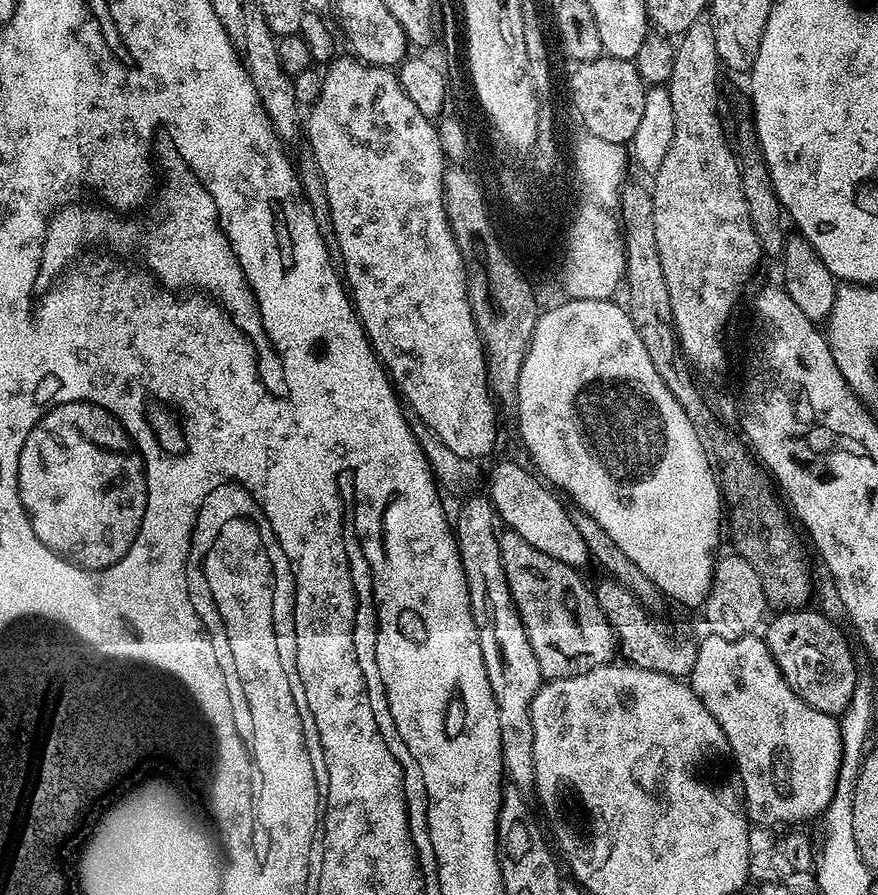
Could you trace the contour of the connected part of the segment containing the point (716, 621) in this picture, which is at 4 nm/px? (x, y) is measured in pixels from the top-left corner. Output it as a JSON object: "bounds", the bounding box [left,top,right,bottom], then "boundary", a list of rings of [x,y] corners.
{"bounds":[702,552,768,641],"boundary":[[[735,552],[721,555],[712,572],[711,590],[702,606],[702,613],[708,626],[707,631],[716,637],[733,641],[736,638],[751,635],[756,626],[765,619],[768,612],[765,591],[761,579],[750,562]]]}

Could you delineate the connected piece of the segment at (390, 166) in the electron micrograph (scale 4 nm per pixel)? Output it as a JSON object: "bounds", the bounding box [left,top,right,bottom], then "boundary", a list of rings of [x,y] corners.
{"bounds":[306,59,496,460],"boundary":[[[333,59],[323,73],[320,96],[311,105],[312,113],[306,116],[306,136],[312,156],[317,160],[325,183],[326,201],[329,203],[332,228],[337,235],[338,246],[341,247],[342,276],[346,281],[356,315],[364,326],[364,332],[372,344],[373,350],[380,357],[393,385],[402,397],[403,403],[409,409],[413,408],[415,419],[432,431],[435,436],[454,454],[464,460],[472,460],[476,456],[484,456],[496,444],[496,412],[495,407],[480,408],[480,388],[482,392],[482,377],[486,372],[486,357],[480,342],[480,331],[472,317],[472,307],[468,301],[468,271],[464,269],[464,259],[454,240],[454,234],[448,225],[448,215],[444,209],[444,170],[446,157],[439,144],[437,125],[429,117],[422,115],[418,106],[406,98],[406,90],[402,90],[400,77],[392,68],[380,68],[377,64],[366,64],[363,60]]]}

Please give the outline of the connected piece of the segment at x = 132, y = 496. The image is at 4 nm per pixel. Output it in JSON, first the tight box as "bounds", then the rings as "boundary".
{"bounds":[16,396,152,576],"boundary":[[[72,396],[72,400],[52,400],[40,408],[40,416],[24,428],[24,440],[16,448],[16,504],[20,504],[20,516],[32,532],[32,540],[60,564],[84,572],[84,576],[104,576],[112,568],[120,568],[140,532],[144,532],[144,520],[148,520],[148,504],[152,504],[152,476],[148,476],[148,456],[140,448],[140,440],[132,436],[128,420],[100,404],[100,400],[88,400],[88,396]]]}

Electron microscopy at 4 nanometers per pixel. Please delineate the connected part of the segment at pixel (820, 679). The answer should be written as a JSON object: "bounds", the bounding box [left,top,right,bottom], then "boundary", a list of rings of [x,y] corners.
{"bounds":[762,610,858,718],"boundary":[[[780,610],[775,613],[776,616],[772,621],[767,621],[768,629],[762,632],[762,638],[768,643],[770,654],[774,658],[774,662],[778,666],[778,670],[782,670],[782,674],[786,678],[786,682],[794,690],[794,694],[798,694],[798,698],[802,698],[802,702],[806,702],[810,706],[814,706],[814,710],[822,710],[822,714],[839,718],[843,714],[849,704],[850,698],[854,698],[854,690],[858,683],[856,677],[856,656],[852,653],[852,648],[848,645],[848,636],[831,620],[823,611],[808,612],[809,610]]]}

